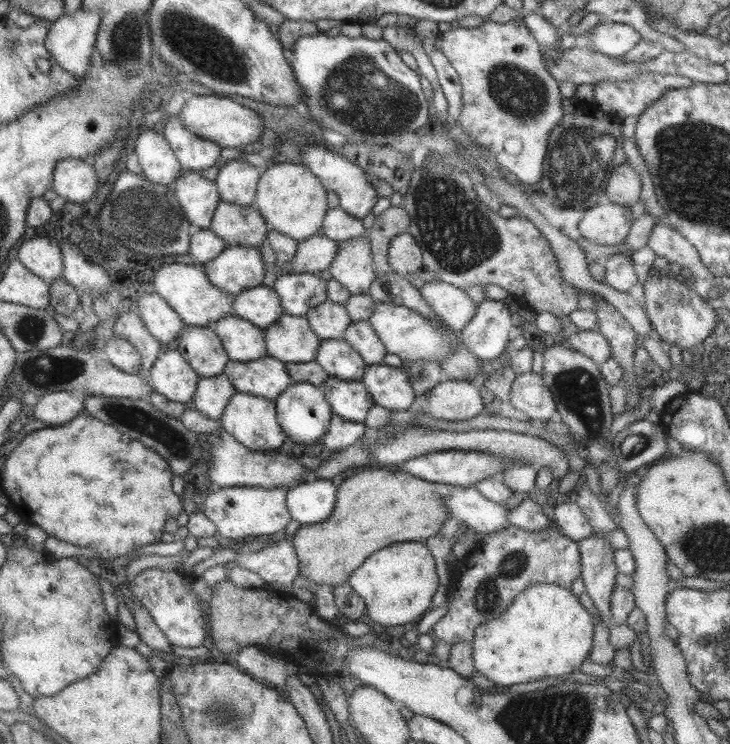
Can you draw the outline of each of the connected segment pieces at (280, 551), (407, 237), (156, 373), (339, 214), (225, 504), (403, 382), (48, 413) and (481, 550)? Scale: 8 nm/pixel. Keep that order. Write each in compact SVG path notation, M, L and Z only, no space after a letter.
M275 541L272 546L265 545L257 552L246 549L237 554L235 565L255 572L263 582L277 582L280 592L290 593L292 582L298 575L298 560L292 542Z
M409 232L397 233L390 240L387 258L392 271L402 276L416 274L423 266L421 248Z
M164 348L148 368L151 389L167 400L185 403L192 400L199 376L177 349Z
M341 208L329 209L322 221L323 235L334 241L344 241L367 234L362 220L350 216Z
M246 486L219 487L211 490L211 494L198 496L203 514L215 525L216 532L233 542L241 542L245 536L263 536L281 532L287 522L291 522L285 504L286 490L289 486L278 488L257 488Z
M385 363L368 365L360 381L365 385L372 401L390 412L414 407L414 394L404 367L390 367Z
M66 390L42 394L31 409L31 416L51 426L62 425L81 413L83 396Z
M550 525L545 530L527 532L515 526L507 526L499 533L487 533L487 537L476 543L473 554L465 556L459 562L467 570L461 572L459 579L451 580L451 593L448 609L429 632L436 641L450 645L461 642L473 642L474 631L479 624L497 618L513 602L513 599L530 584L556 584L561 588L570 588L572 582L580 576L580 554L576 541L567 538L556 526Z

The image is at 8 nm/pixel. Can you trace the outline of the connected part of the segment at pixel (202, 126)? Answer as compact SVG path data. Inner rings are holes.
M218 94L191 97L189 101L184 103L177 116L187 130L200 136L203 140L209 140L217 144L220 149L241 150L241 146L257 141L261 136L261 131L264 130L262 118L257 112Z

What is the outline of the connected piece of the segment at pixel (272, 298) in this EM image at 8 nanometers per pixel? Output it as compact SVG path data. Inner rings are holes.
M263 285L237 294L232 304L233 315L262 329L277 322L283 313L277 294Z

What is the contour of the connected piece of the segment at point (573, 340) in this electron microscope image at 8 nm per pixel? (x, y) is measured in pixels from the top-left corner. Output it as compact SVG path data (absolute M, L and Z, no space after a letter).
M596 330L577 331L575 334L566 336L563 343L570 349L587 356L596 365L600 365L610 357L610 346L608 342Z

